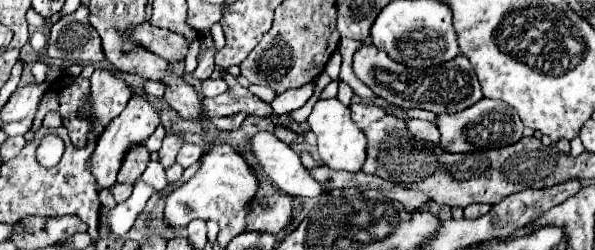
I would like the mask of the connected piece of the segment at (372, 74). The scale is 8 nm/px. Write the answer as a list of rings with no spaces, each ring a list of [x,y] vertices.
[[[362,46],[354,54],[354,74],[376,96],[386,100],[386,104],[398,106],[398,108],[422,108],[422,110],[430,110],[434,114],[456,114],[484,98],[478,78],[474,74],[474,68],[468,62],[468,58],[462,54],[448,60],[446,64],[416,70],[416,68],[408,68],[400,62],[394,62],[392,58],[388,58],[388,54],[384,54],[376,46]]]

